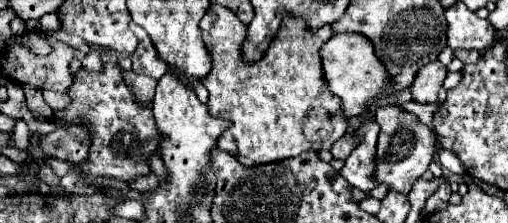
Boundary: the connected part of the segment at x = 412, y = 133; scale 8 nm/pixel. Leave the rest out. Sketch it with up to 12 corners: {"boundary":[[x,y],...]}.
{"boundary":[[399,105],[377,107],[379,185],[407,195],[435,137]]}

